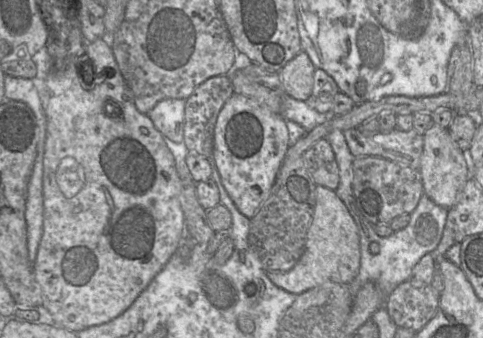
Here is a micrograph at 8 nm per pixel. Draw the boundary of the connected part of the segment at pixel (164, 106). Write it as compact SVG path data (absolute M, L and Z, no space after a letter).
M164 99L146 115L165 139L181 143L183 142L184 114L184 99Z

